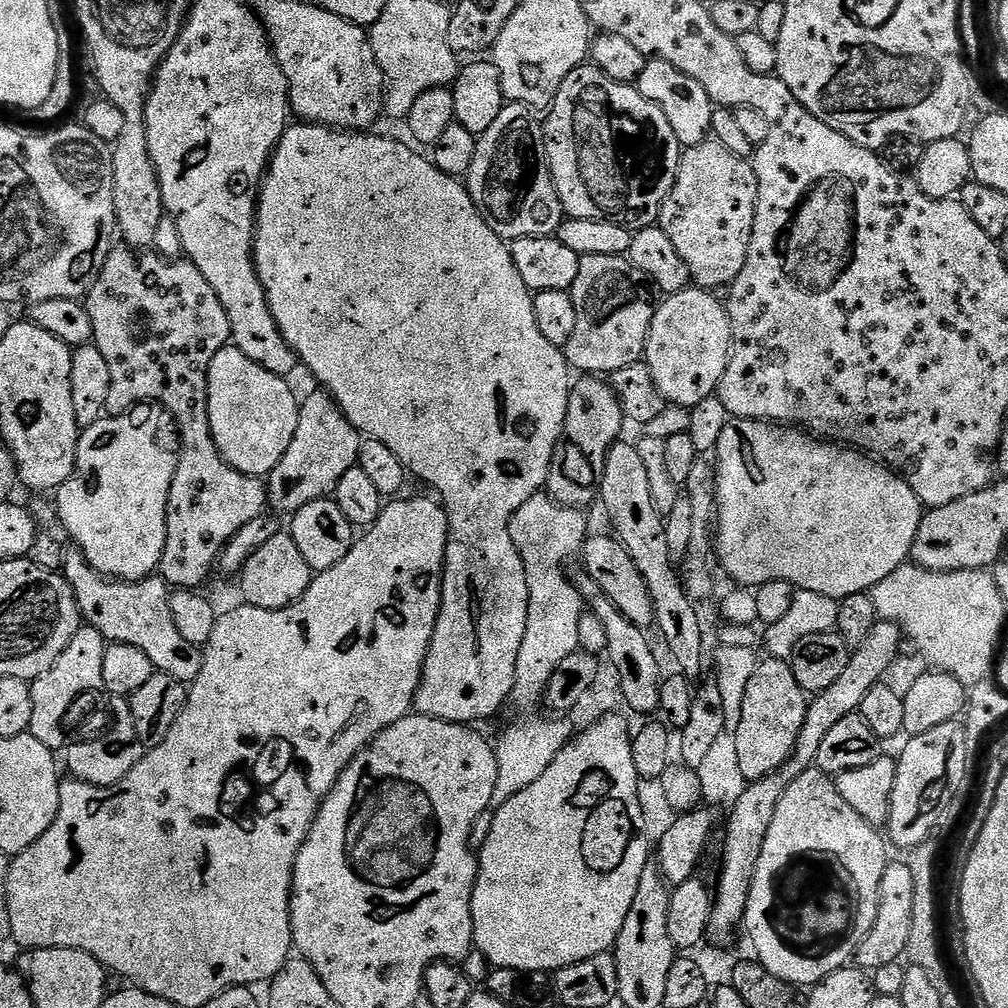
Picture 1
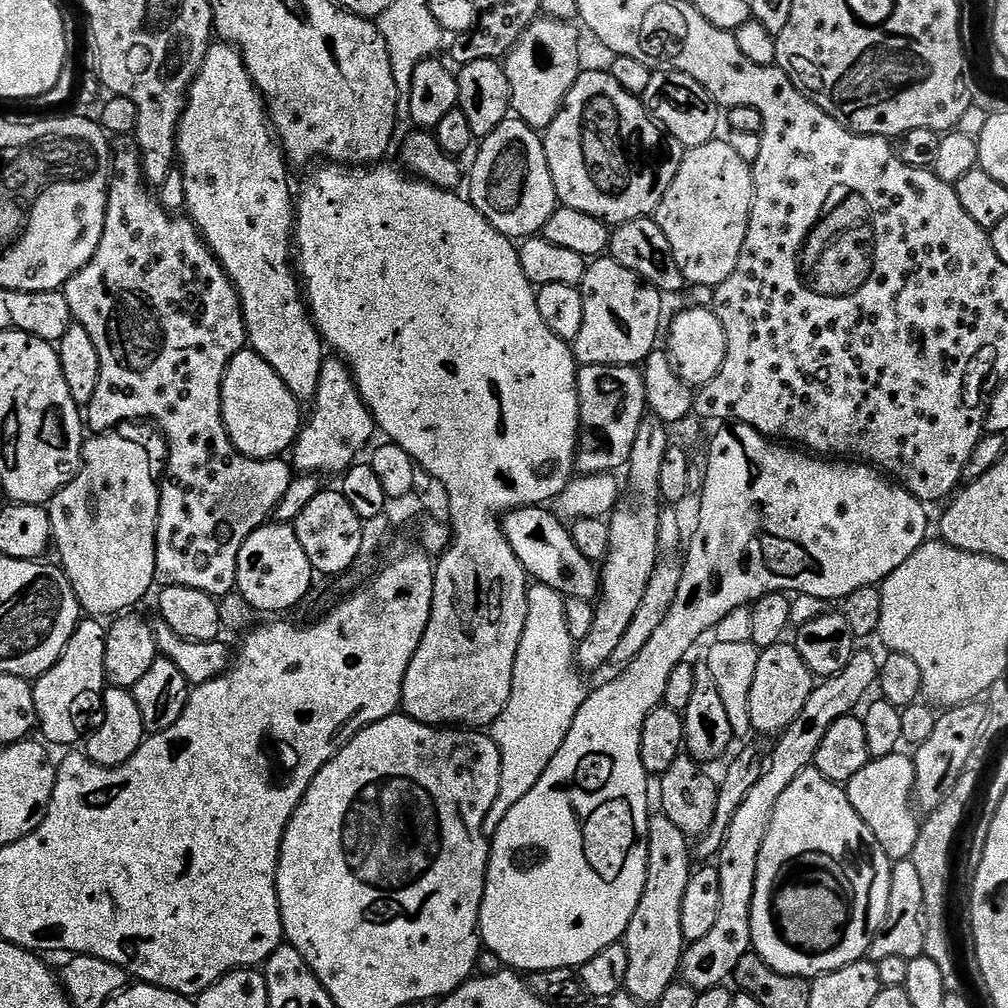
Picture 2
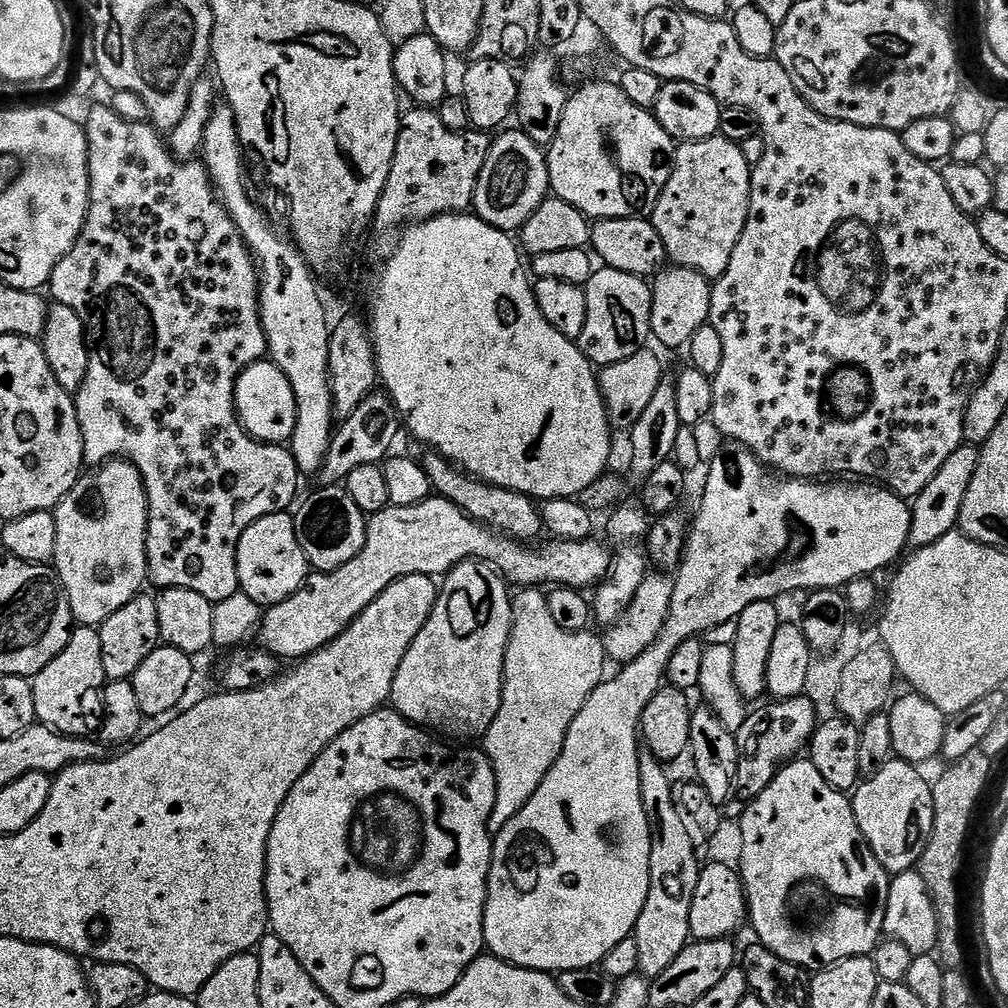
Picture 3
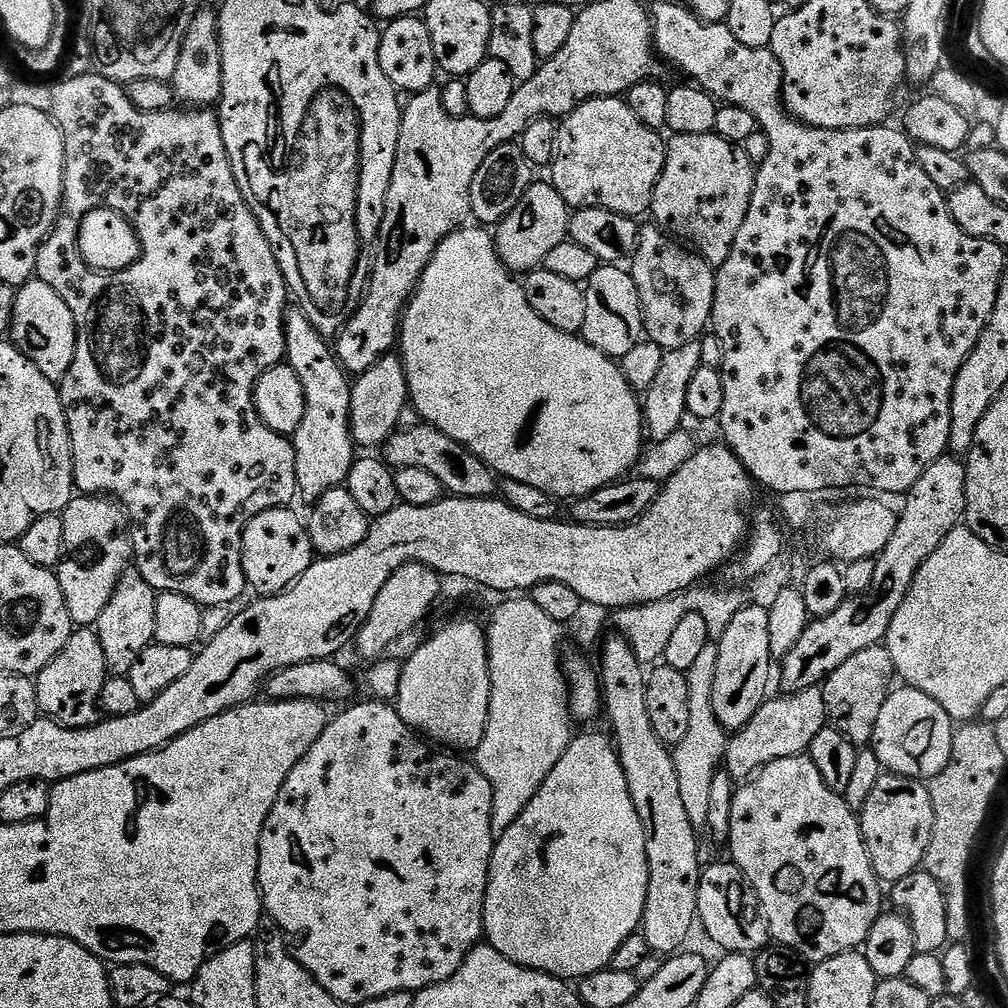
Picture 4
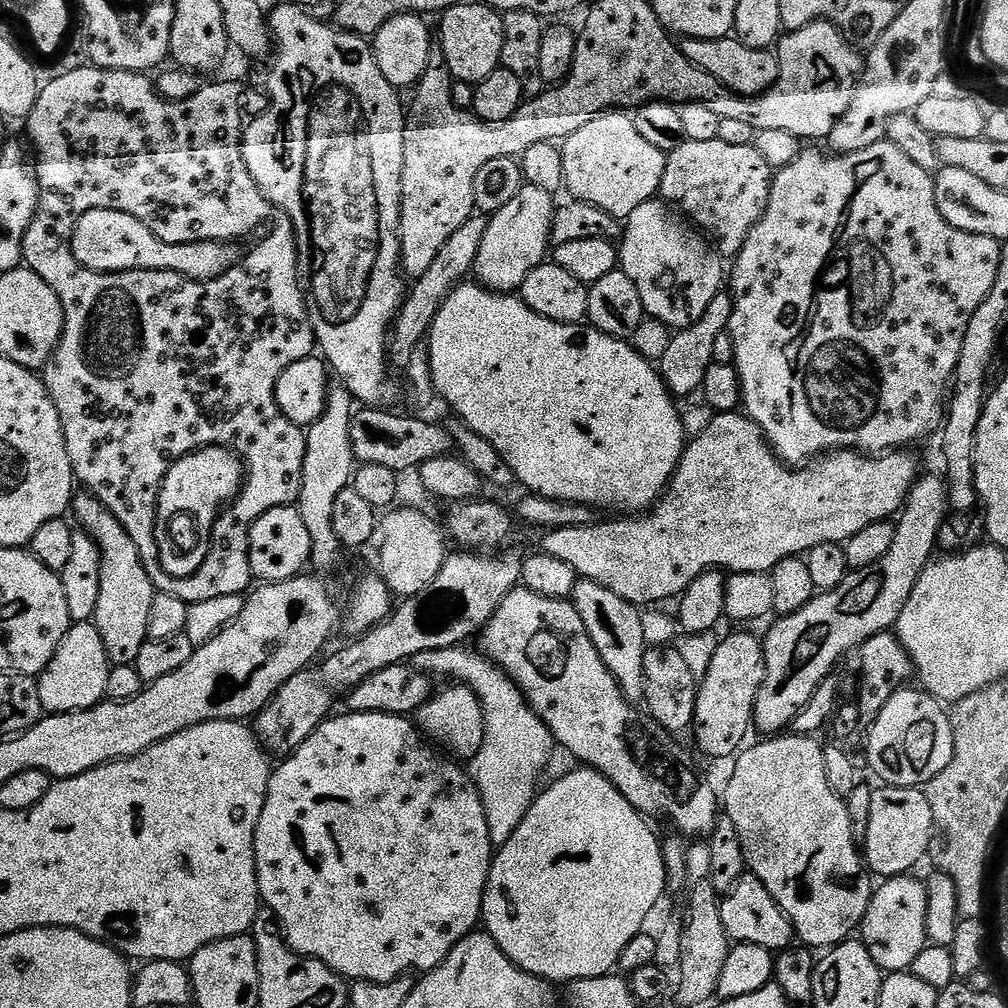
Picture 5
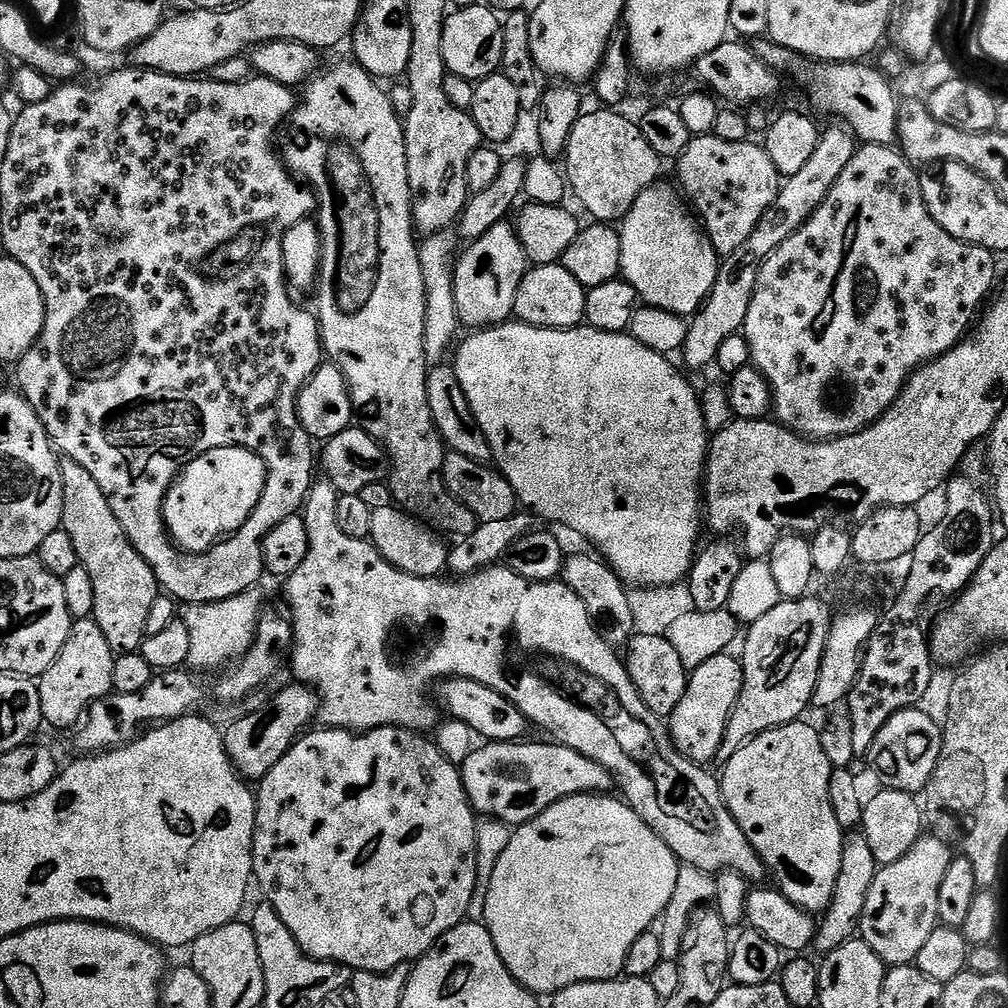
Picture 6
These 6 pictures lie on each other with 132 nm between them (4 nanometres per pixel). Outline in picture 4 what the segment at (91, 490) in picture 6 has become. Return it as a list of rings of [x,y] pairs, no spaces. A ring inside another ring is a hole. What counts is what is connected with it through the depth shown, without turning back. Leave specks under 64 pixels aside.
[[[135,566],[129,567],[122,574],[110,602],[106,602],[106,610],[102,610],[100,617],[94,625],[98,634],[98,642],[102,642],[102,651],[106,654],[106,666],[109,673],[114,676],[128,676],[134,670],[134,662],[138,662],[142,650],[146,650],[154,643],[154,606],[156,605],[156,592],[138,574]]]

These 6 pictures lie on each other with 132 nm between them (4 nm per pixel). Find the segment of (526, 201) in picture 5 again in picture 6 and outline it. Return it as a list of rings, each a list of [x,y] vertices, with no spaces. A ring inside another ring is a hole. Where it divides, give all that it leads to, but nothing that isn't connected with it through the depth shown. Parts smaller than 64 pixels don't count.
[[[508,222],[495,224],[486,234],[482,234],[476,240],[467,245],[464,257],[457,259],[454,264],[455,271],[455,295],[454,304],[461,321],[484,320],[480,322],[492,322],[497,318],[508,318],[515,313],[518,290],[522,286],[524,273],[530,267],[530,257],[524,251],[524,243],[521,234],[515,227],[512,228]]]

